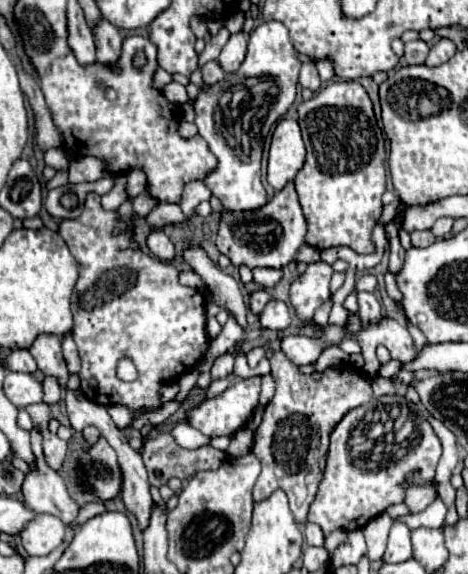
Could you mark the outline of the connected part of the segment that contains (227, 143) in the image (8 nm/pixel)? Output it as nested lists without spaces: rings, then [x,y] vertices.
[[[265,21],[249,33],[249,49],[243,65],[235,73],[227,73],[223,81],[201,89],[197,99],[189,99],[181,83],[171,81],[163,87],[163,95],[171,103],[189,103],[195,109],[195,125],[207,141],[217,165],[205,175],[203,183],[231,211],[251,211],[267,203],[261,185],[261,153],[265,137],[295,101],[297,75],[301,61],[289,39],[289,31],[279,21]]]

